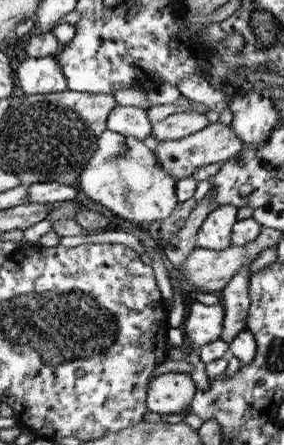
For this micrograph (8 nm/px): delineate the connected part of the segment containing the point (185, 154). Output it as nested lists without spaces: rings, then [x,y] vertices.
[[[212,123],[204,127],[198,133],[184,137],[180,140],[160,142],[156,141],[150,144],[154,161],[169,175],[172,175],[176,181],[190,178],[192,173],[200,170],[200,167],[211,164],[223,164],[230,159],[235,158],[239,151],[244,148],[242,139],[236,137],[233,129],[222,123]]]

